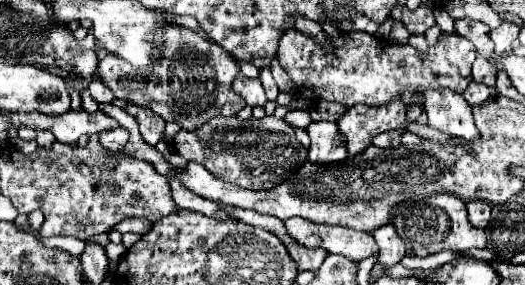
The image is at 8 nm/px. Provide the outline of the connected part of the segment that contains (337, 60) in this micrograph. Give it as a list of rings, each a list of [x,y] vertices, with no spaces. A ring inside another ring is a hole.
[[[287,30],[279,42],[277,60],[283,70],[289,74],[299,93],[310,103],[318,100],[339,102],[347,107],[365,102],[369,106],[381,106],[391,98],[403,98],[409,108],[409,100],[413,92],[423,96],[423,90],[433,84],[445,86],[455,84],[455,92],[463,94],[463,90],[471,82],[471,64],[475,60],[475,46],[459,36],[459,34],[441,34],[439,42],[429,48],[427,58],[421,60],[413,46],[397,46],[389,40],[377,40],[371,34],[355,32],[349,38],[335,38],[335,52],[325,54],[313,38],[303,36],[297,30]],[[302,88],[307,88],[302,93]],[[321,90],[321,92],[317,92]]]

